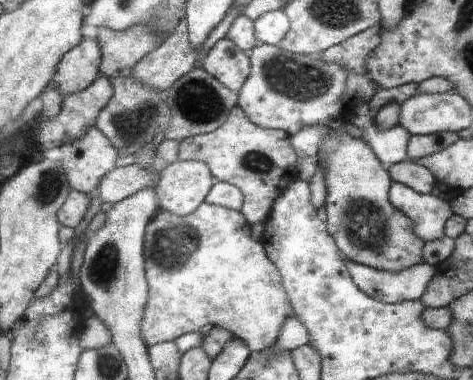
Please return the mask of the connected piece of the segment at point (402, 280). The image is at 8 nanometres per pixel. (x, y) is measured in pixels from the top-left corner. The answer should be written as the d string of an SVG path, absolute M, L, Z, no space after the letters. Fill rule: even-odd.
M341 254L342 262L353 277L353 281L372 298L396 304L402 301L418 301L426 285L434 276L437 266L427 262L406 268L402 272L384 272L356 264Z

